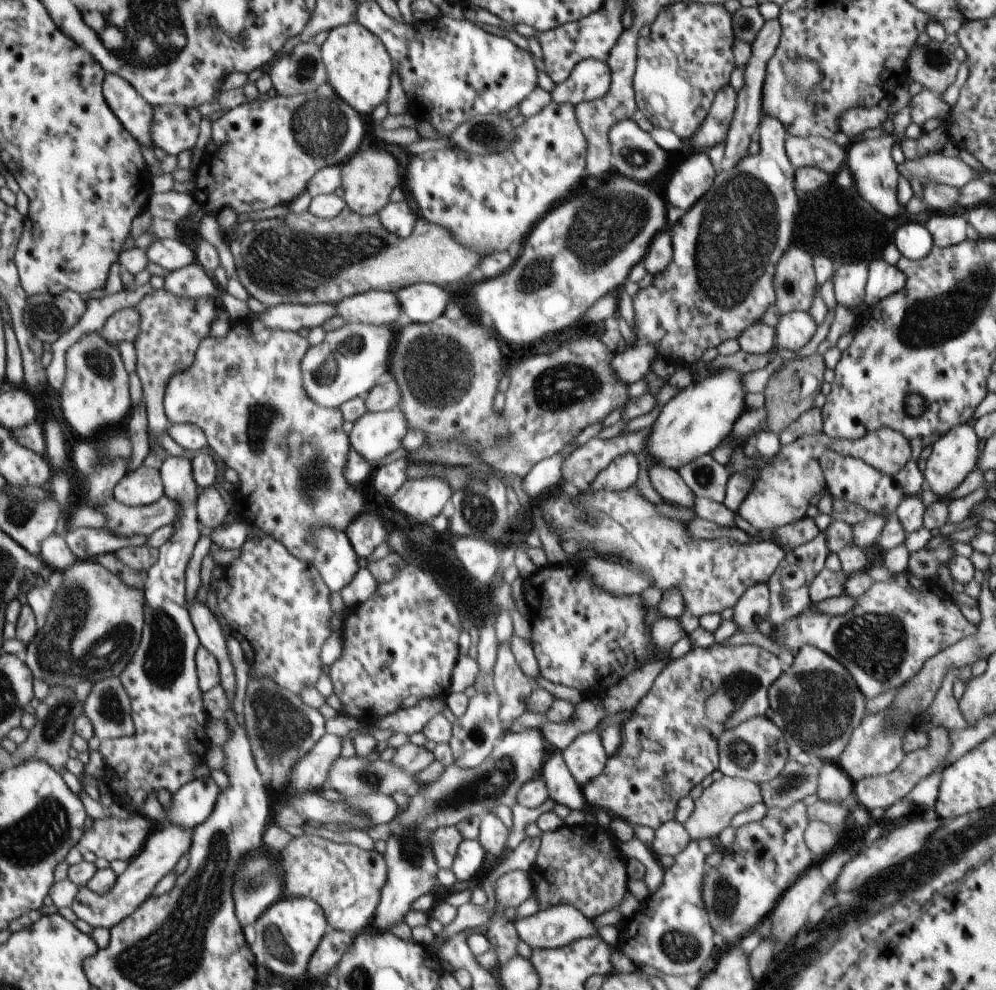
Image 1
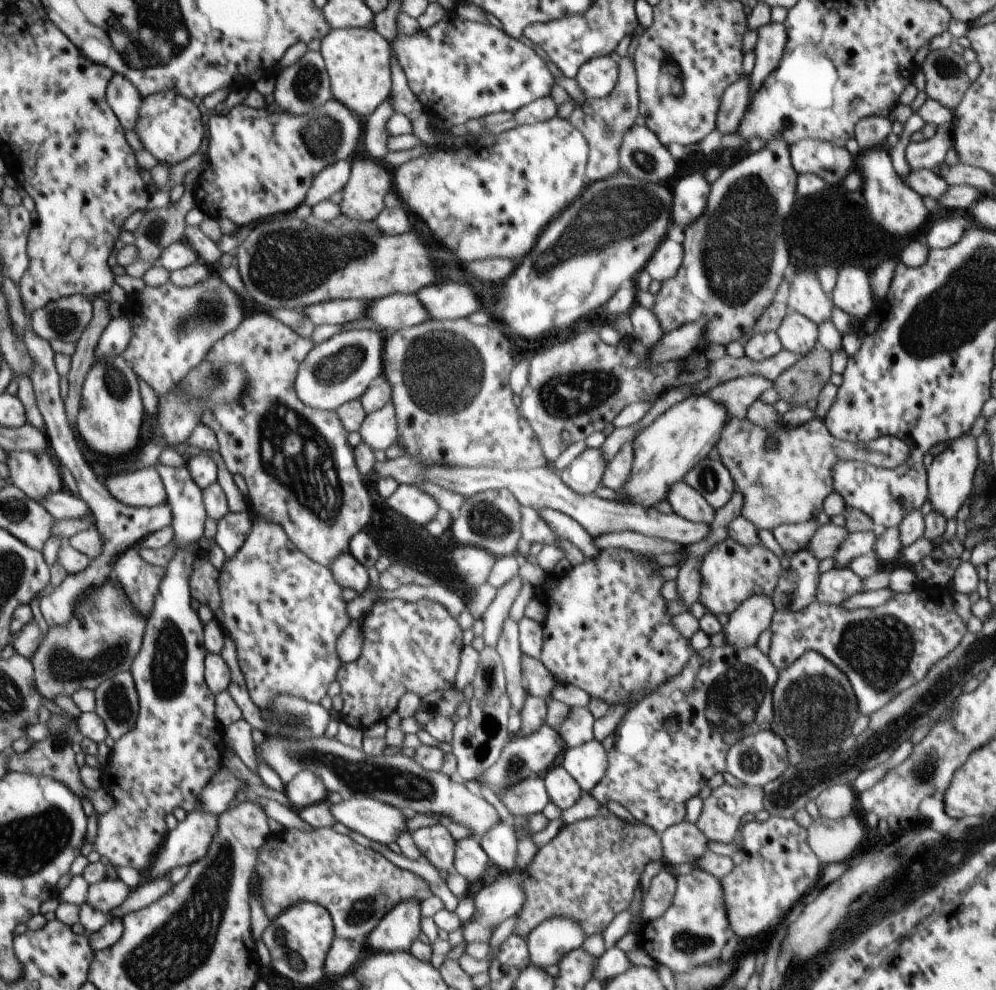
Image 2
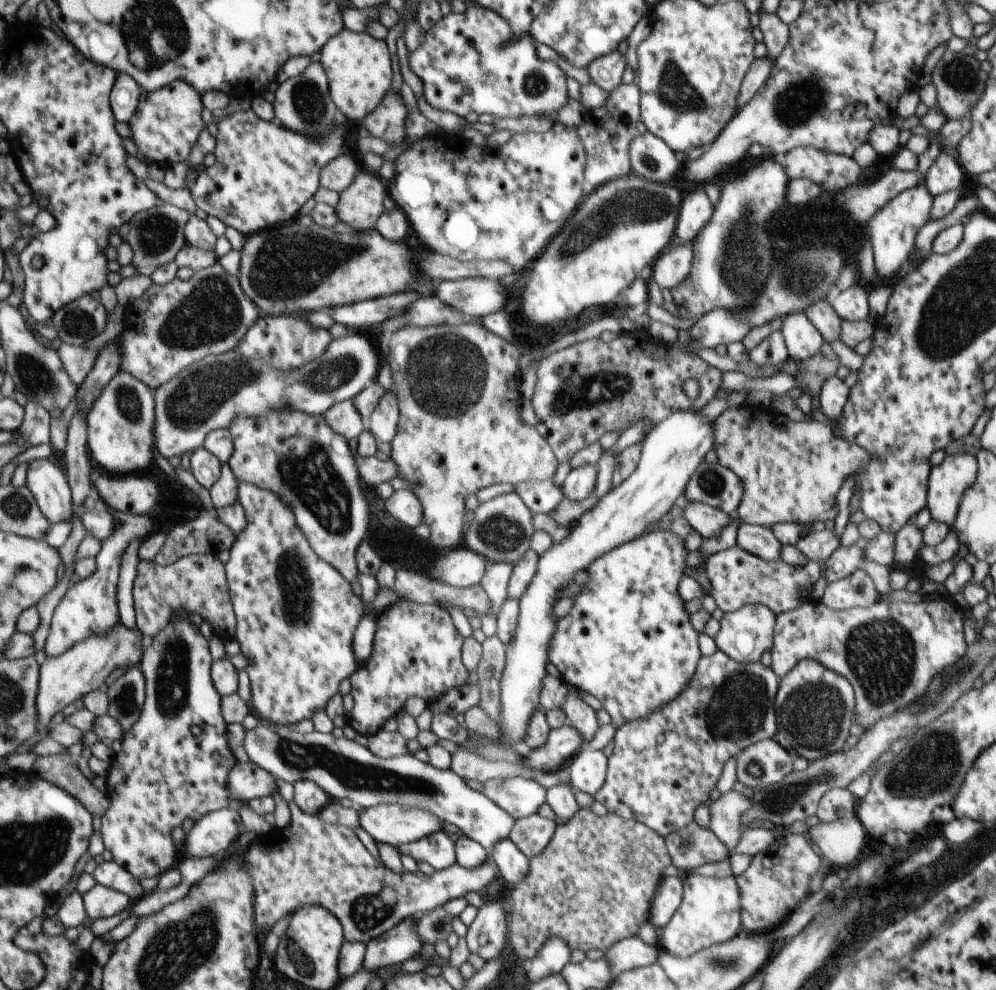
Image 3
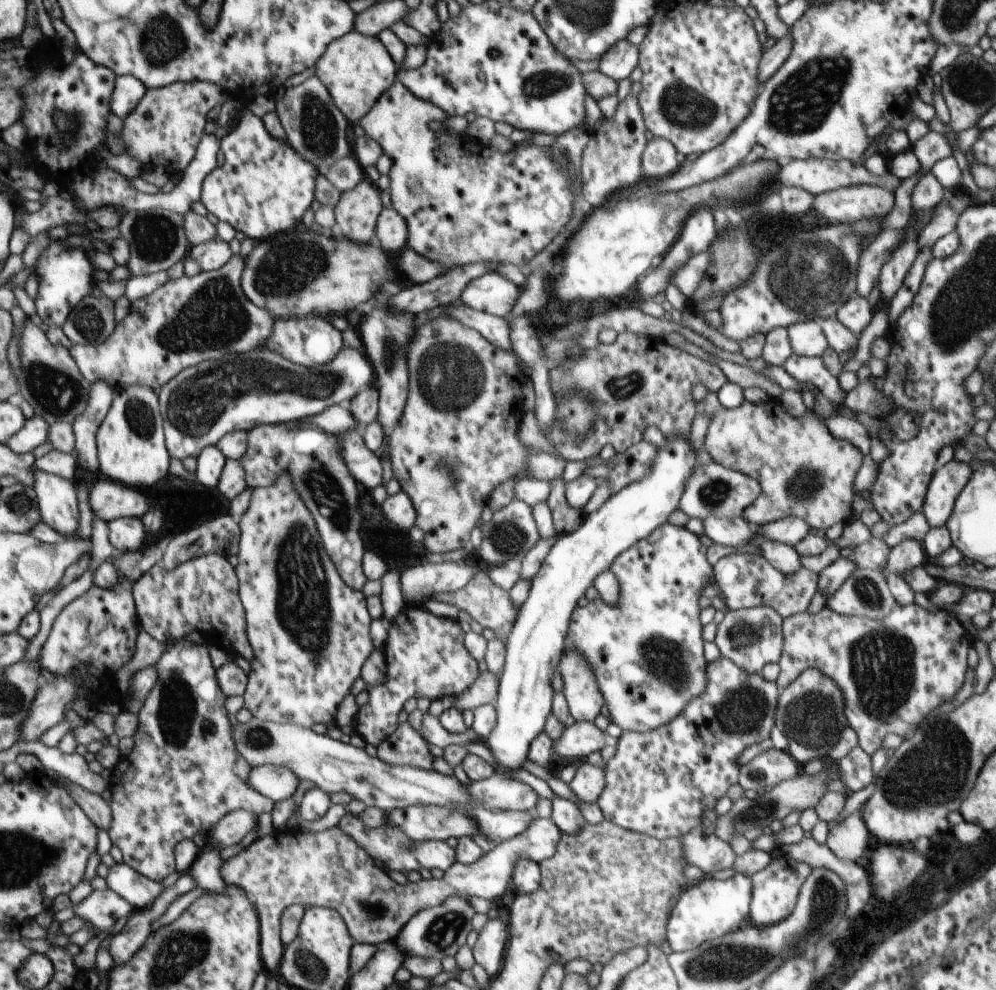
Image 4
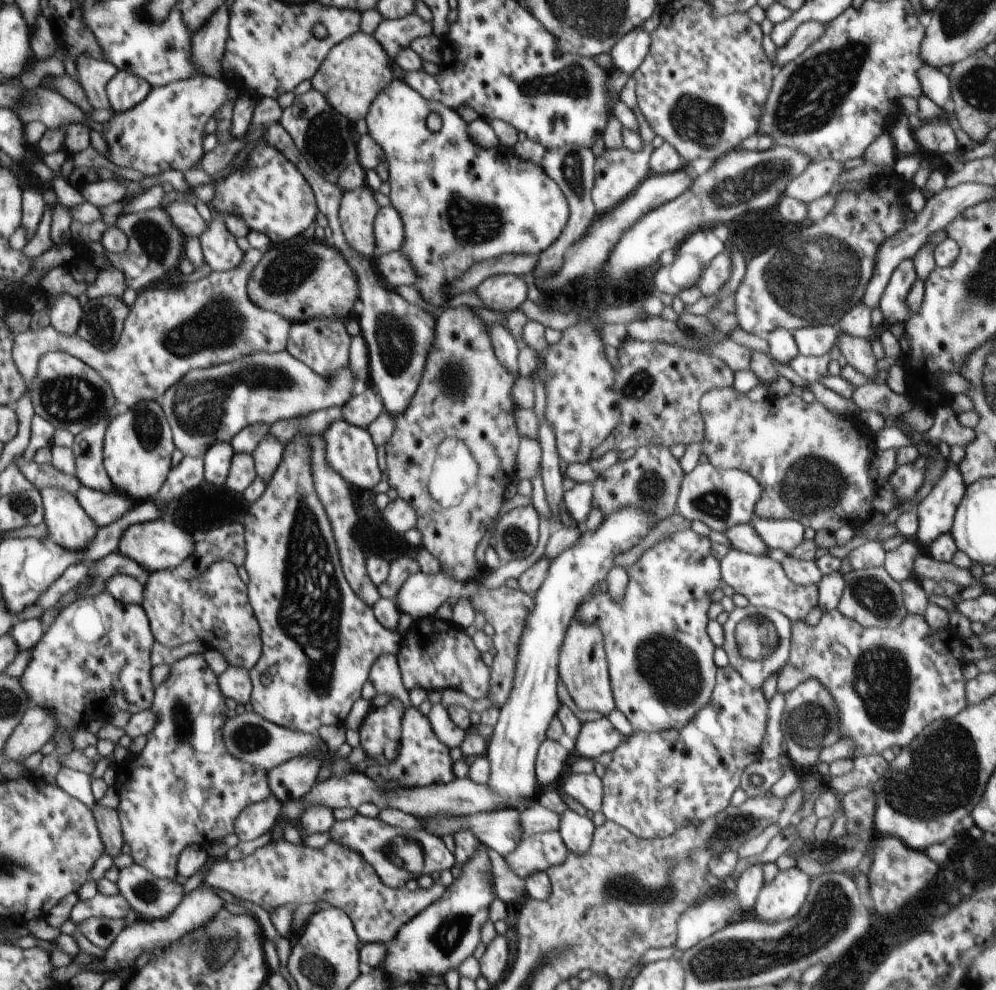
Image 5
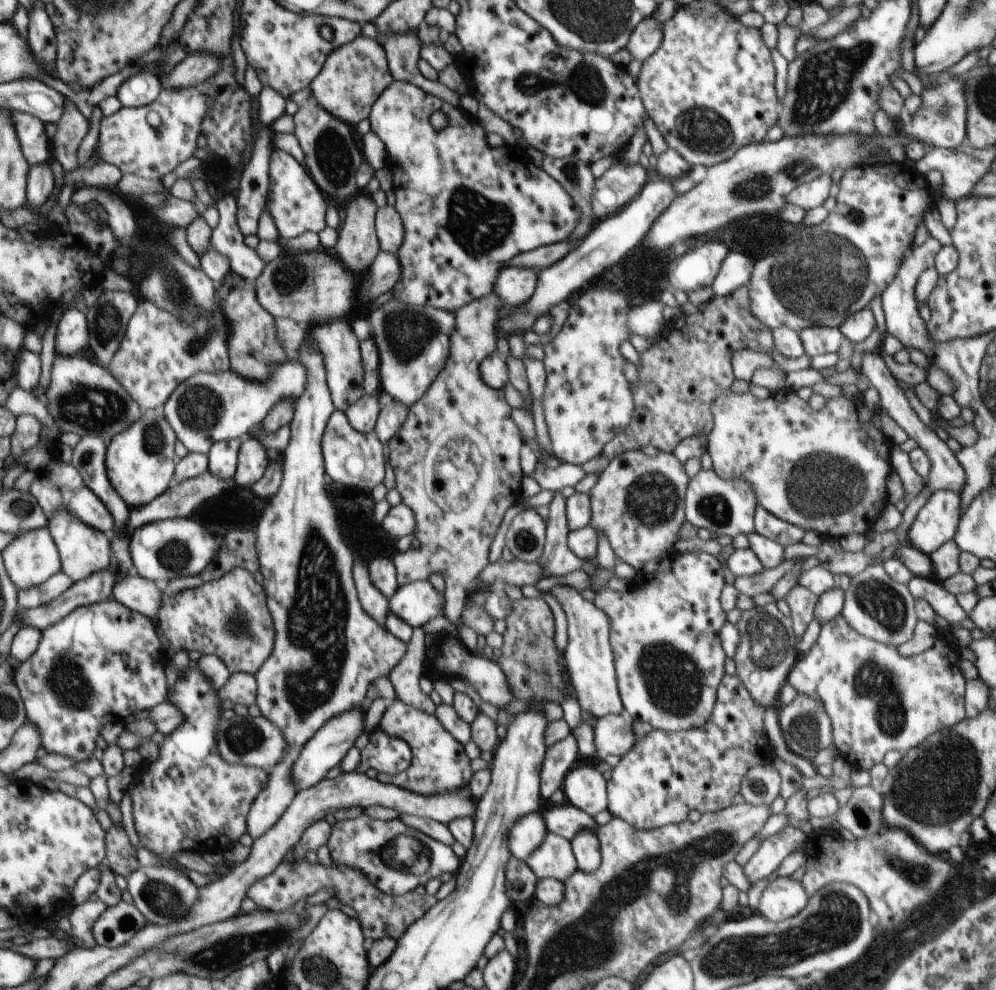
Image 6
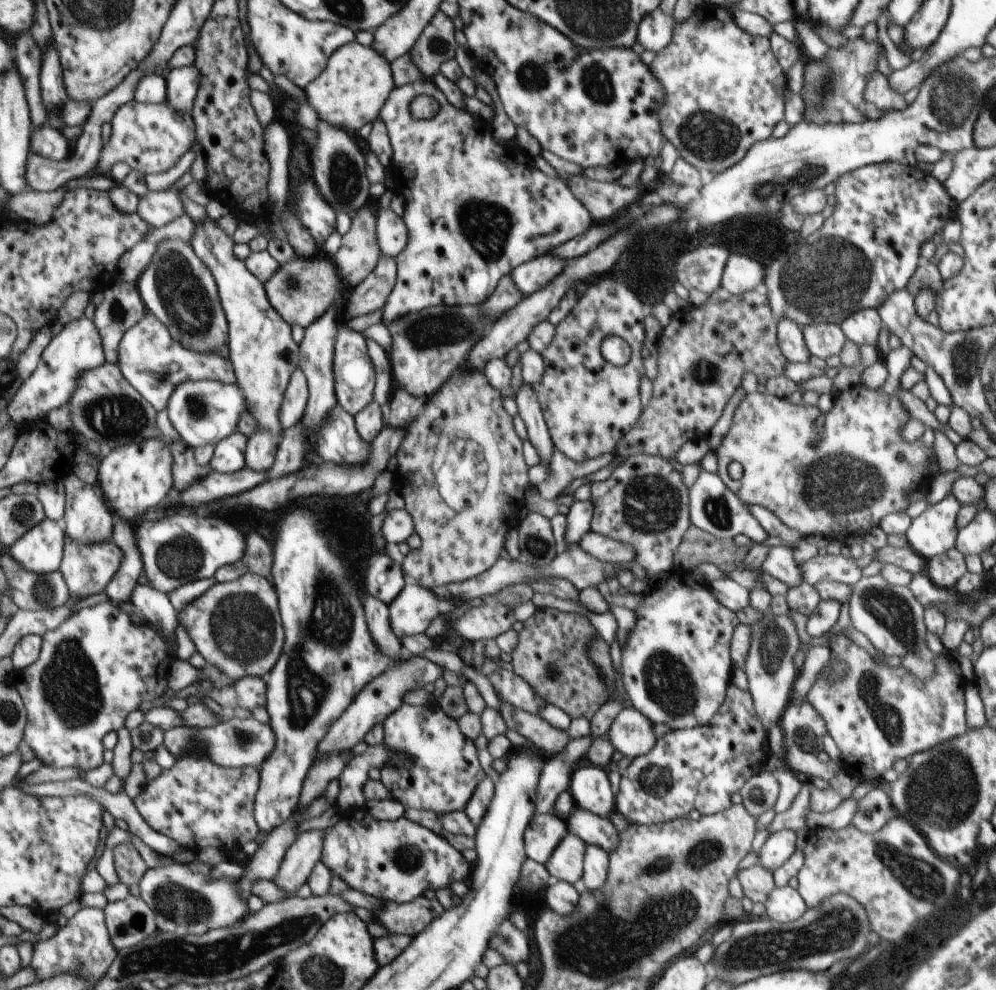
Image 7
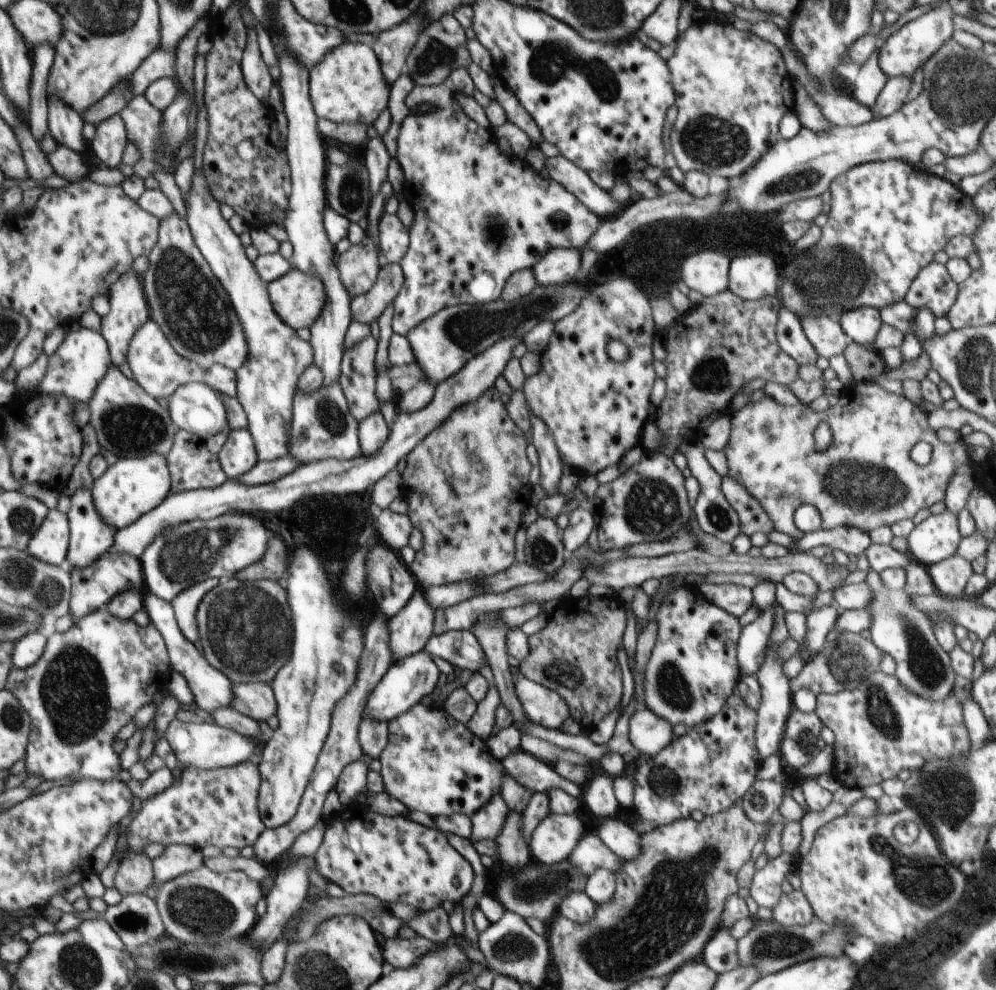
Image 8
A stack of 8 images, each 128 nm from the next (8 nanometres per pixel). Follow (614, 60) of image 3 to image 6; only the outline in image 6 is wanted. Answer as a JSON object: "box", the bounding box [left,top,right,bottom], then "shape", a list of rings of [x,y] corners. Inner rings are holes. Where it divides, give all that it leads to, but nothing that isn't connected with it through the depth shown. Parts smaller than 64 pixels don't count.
{"box":[626,18,662,61],"shape":[[[646,18],[640,22],[636,29],[630,34],[626,49],[632,60],[646,61],[662,44],[662,23],[656,18]]]}

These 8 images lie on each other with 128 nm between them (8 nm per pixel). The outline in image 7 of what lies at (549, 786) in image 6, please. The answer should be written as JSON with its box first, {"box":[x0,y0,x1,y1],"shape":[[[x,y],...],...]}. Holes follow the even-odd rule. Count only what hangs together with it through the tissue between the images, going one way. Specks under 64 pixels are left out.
{"box":[535,737,588,814],"shape":[[[585,737],[572,738],[558,754],[544,763],[536,790],[535,814],[556,814],[554,806],[560,792],[569,789],[572,764],[586,756],[588,748]]]}

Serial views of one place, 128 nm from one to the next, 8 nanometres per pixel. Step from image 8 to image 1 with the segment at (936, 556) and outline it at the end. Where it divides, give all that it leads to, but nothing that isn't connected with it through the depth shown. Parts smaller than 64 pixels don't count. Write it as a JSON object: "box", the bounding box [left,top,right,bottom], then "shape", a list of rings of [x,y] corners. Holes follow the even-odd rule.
{"box":[923,425,978,500],"shape":[[[960,425],[949,430],[932,444],[932,454],[927,459],[923,476],[930,490],[942,500],[948,500],[949,494],[964,482],[964,479],[974,470],[978,462],[978,438],[976,431],[969,425]]]}

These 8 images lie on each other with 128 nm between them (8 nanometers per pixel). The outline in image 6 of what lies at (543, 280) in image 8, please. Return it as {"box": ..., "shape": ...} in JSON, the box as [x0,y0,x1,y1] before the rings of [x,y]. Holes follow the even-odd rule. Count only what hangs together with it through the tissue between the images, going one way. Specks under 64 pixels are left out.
{"box":[492,268,539,308],"shape":[[[506,268],[500,270],[492,292],[506,305],[516,308],[528,302],[534,294],[539,270],[534,268]]]}

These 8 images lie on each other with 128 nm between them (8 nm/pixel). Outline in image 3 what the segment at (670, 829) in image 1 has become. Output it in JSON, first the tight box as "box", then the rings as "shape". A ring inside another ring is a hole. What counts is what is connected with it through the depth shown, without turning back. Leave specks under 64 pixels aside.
{"box":[665,823,730,873],"shape":[[[696,823],[668,834],[665,844],[671,863],[682,873],[692,873],[696,866],[721,862],[730,857],[729,849],[709,829]]]}

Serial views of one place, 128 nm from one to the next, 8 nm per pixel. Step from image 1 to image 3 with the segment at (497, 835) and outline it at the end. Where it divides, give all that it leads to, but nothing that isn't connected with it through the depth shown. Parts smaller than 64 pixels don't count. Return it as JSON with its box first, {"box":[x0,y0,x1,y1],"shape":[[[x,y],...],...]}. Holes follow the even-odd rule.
{"box":[488,838,530,884],"shape":[[[504,838],[498,844],[494,844],[494,848],[488,853],[494,860],[499,875],[508,883],[520,884],[528,876],[530,860],[518,850],[509,838]]]}

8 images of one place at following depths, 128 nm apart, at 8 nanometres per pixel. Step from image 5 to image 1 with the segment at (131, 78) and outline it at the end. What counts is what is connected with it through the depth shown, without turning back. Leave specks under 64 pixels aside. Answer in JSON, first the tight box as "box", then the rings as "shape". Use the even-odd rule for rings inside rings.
{"box":[102,73,154,148],"shape":[[[107,73],[102,87],[104,98],[128,132],[140,144],[154,148],[151,144],[153,106],[127,80],[117,74]]]}

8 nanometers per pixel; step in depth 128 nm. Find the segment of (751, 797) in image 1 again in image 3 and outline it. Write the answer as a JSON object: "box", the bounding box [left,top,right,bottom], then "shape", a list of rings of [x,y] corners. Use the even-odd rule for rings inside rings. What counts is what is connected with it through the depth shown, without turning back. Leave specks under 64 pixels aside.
{"box":[708,790,752,850],"shape":[[[730,790],[709,807],[711,818],[708,828],[729,850],[737,848],[743,836],[741,818],[746,810],[750,810],[752,799]]]}

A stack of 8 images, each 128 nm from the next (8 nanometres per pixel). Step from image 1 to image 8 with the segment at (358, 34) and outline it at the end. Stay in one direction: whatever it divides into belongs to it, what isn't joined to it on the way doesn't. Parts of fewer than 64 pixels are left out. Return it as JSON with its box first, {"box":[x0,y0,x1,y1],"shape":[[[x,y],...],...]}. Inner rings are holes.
{"box":[309,43,389,125],"shape":[[[343,43],[309,70],[309,93],[318,119],[335,123],[368,123],[372,125],[387,108],[389,90],[373,47],[362,43]]]}

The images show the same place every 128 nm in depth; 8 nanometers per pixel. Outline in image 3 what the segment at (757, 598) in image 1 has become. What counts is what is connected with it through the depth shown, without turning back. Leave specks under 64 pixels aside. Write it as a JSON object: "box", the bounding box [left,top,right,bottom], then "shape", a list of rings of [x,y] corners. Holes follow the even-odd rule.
{"box":[713,604,776,662],"shape":[[[746,604],[732,613],[724,613],[719,621],[719,632],[713,640],[717,648],[735,662],[759,662],[764,650],[772,648],[775,622],[776,614],[770,608],[760,604]]]}

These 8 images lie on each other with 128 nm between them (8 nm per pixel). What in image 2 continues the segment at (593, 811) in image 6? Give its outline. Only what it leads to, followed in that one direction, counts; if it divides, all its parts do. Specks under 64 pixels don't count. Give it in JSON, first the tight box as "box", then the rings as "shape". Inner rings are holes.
{"box":[562,739,607,793],"shape":[[[593,739],[584,745],[566,748],[562,767],[576,780],[582,791],[590,793],[604,778],[607,759],[607,751],[603,748],[603,744]]]}

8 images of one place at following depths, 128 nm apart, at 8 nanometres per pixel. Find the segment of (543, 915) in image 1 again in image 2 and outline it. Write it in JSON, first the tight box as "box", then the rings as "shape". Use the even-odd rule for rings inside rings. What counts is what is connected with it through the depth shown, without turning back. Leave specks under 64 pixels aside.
{"box":[526,915,586,969],"shape":[[[551,915],[526,938],[531,965],[540,969],[556,965],[564,954],[581,948],[586,938],[578,922],[568,916]]]}

